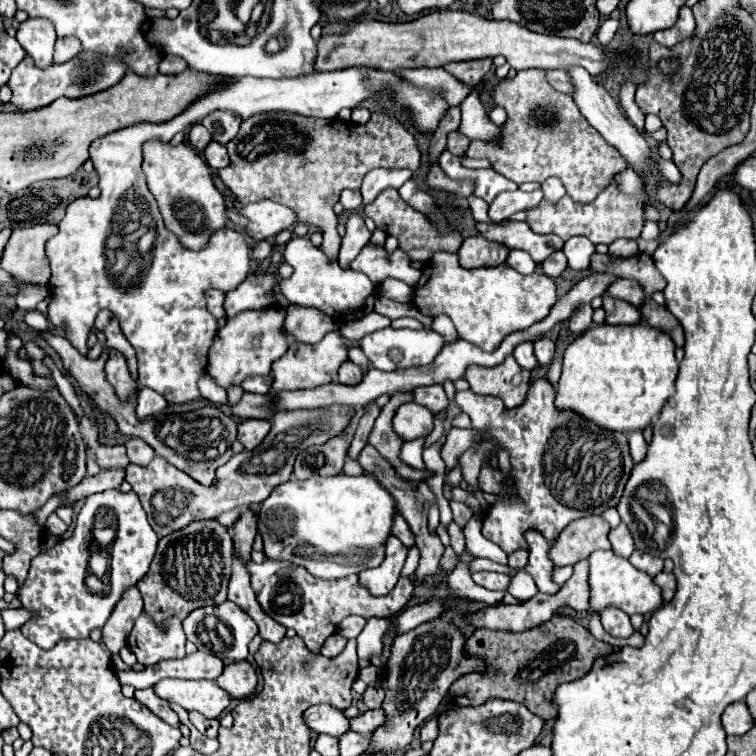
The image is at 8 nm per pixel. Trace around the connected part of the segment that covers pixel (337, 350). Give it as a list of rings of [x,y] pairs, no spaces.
[[[328,332],[318,344],[292,342],[288,352],[272,364],[274,382],[270,394],[276,394],[276,390],[300,390],[300,388],[316,388],[322,384],[330,384],[336,378],[340,364],[348,360],[346,348],[348,346],[344,344],[344,338],[340,338],[340,334],[336,332]]]

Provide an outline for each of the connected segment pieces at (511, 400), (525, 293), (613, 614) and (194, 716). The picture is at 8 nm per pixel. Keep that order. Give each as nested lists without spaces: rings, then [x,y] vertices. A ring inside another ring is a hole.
[[[508,356],[500,366],[468,366],[464,378],[468,380],[472,392],[502,398],[506,408],[516,408],[524,402],[530,388],[530,372],[522,370],[514,356]]]
[[[436,252],[430,262],[422,268],[422,278],[414,286],[412,304],[426,316],[446,314],[462,340],[474,342],[486,352],[500,346],[502,338],[514,330],[528,328],[542,320],[556,302],[554,280],[543,273],[541,264],[530,276],[522,276],[508,264],[492,268],[466,270],[458,264],[458,254]]]
[[[618,608],[602,610],[602,612],[600,612],[600,620],[602,620],[604,630],[606,630],[608,634],[616,636],[616,638],[626,638],[626,634],[632,634],[632,632],[634,632],[628,614],[624,614],[624,612],[618,610]]]
[[[190,712],[190,722],[192,722],[204,736],[208,736],[208,738],[216,738],[216,736],[218,736],[220,724],[218,724],[216,718],[210,720],[210,718],[206,718],[206,716],[198,714],[198,712]]]

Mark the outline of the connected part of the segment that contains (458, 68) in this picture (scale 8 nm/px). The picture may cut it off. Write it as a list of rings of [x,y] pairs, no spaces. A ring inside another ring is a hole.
[[[482,58],[482,60],[470,60],[470,62],[452,62],[444,66],[454,78],[460,78],[466,86],[474,86],[480,82],[480,78],[490,70],[492,58]]]

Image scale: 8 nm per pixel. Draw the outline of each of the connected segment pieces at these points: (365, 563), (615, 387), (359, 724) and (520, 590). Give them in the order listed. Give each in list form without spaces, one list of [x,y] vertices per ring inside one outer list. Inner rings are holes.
[[[338,474],[332,478],[312,476],[308,480],[288,480],[260,504],[258,532],[264,540],[264,554],[270,560],[292,562],[306,568],[310,574],[320,578],[344,578],[358,574],[360,570],[374,568],[384,558],[384,540],[390,534],[392,514],[396,510],[394,498],[380,486],[374,476],[346,476]]]
[[[604,296],[602,308],[606,310],[606,324],[588,328],[564,352],[556,408],[578,412],[612,432],[644,430],[674,394],[678,374],[674,342],[666,332],[644,324],[638,308],[624,300]]]
[[[380,708],[378,710],[368,710],[360,716],[354,716],[354,718],[350,718],[350,730],[356,730],[356,732],[368,736],[368,732],[372,734],[380,724],[384,724],[382,716],[384,716],[384,712]]]
[[[518,574],[512,578],[512,584],[508,588],[508,592],[512,596],[516,596],[518,600],[530,600],[534,594],[538,593],[538,588],[534,584],[534,580],[528,576],[528,574]]]

